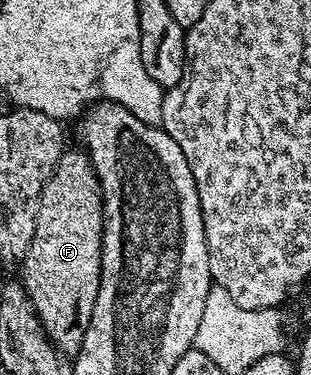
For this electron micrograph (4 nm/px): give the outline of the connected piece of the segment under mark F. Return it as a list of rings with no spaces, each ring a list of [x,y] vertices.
[[[64,150],[39,194],[33,241],[21,260],[23,283],[31,294],[30,306],[47,338],[67,357],[79,354],[101,281],[103,196],[94,176],[86,150]]]

